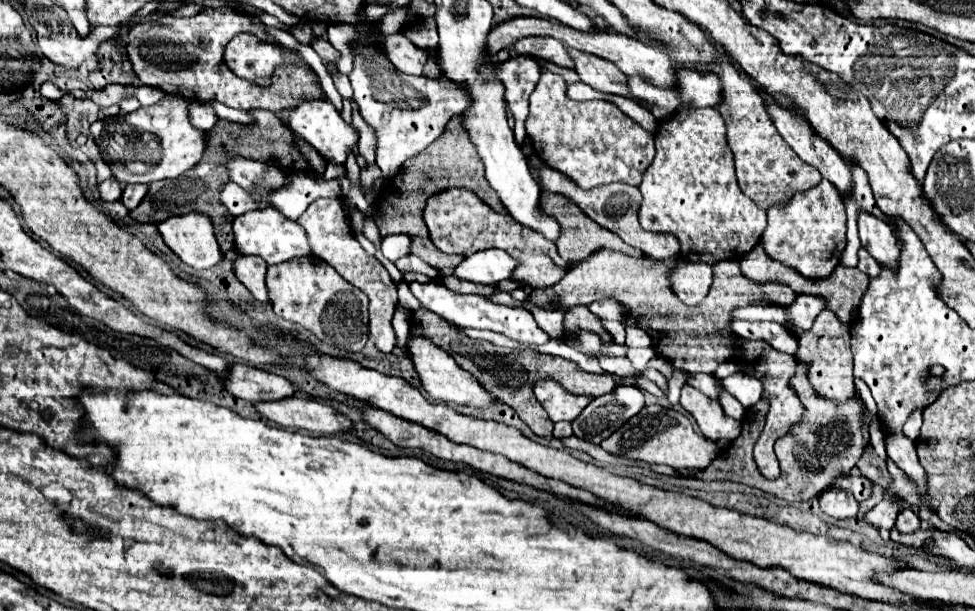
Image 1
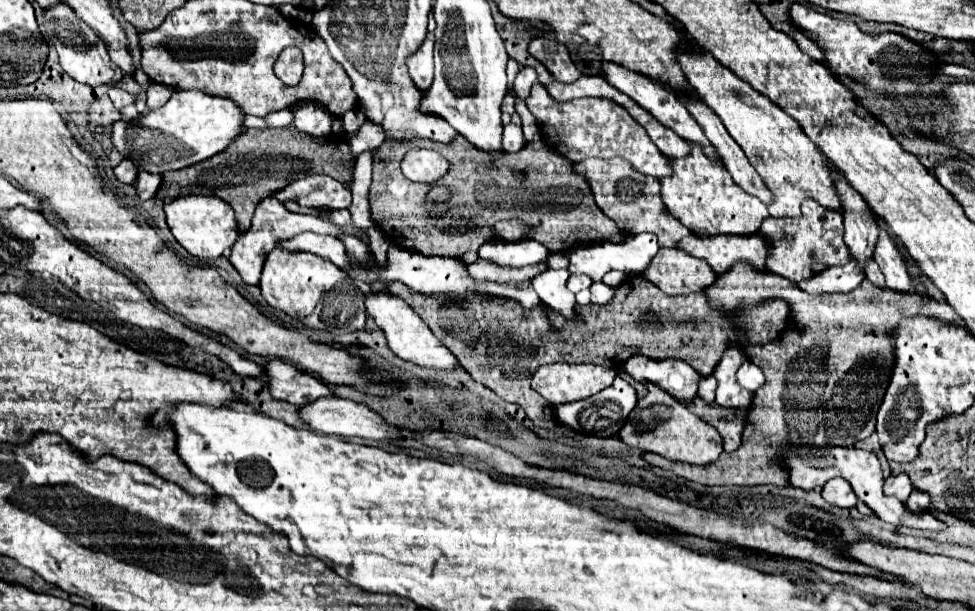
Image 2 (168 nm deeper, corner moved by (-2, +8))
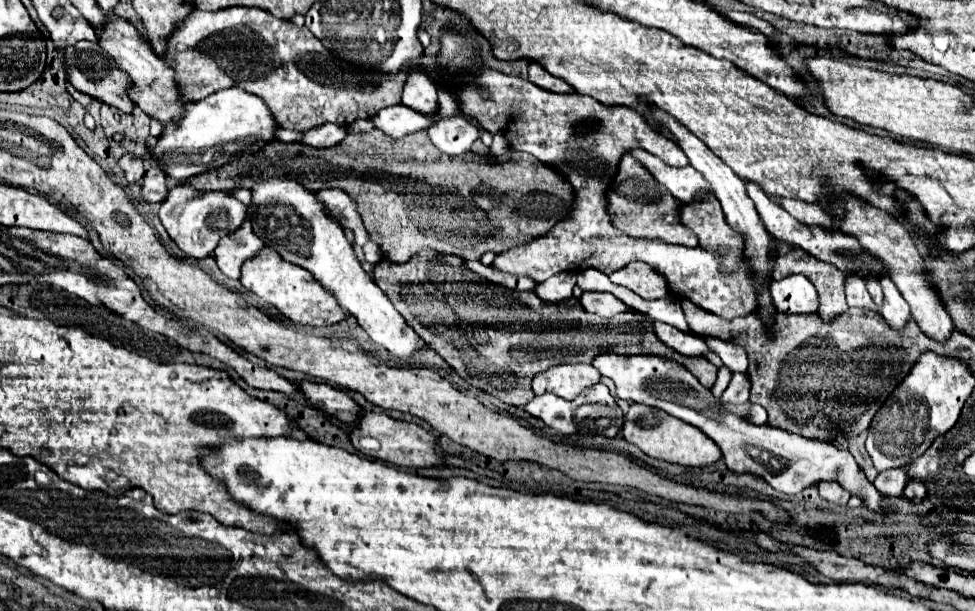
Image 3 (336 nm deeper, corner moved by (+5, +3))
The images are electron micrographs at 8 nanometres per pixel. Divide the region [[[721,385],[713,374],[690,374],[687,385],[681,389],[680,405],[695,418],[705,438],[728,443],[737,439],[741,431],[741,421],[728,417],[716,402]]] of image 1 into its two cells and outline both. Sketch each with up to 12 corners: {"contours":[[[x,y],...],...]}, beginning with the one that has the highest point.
{"contours":[[[690,374],[687,385],[717,400],[721,385],[713,374]],[[688,385],[680,405],[705,438],[737,439],[741,421],[719,402]]]}

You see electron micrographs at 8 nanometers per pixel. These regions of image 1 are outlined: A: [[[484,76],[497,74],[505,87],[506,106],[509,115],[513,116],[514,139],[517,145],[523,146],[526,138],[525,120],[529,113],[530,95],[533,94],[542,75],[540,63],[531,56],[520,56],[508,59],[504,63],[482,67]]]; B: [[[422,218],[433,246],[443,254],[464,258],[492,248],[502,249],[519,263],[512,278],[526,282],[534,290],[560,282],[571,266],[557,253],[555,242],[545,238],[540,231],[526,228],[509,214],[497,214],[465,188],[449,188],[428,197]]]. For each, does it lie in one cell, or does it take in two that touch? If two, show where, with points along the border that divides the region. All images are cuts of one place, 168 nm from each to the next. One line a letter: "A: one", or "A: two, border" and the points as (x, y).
A: one
B: one

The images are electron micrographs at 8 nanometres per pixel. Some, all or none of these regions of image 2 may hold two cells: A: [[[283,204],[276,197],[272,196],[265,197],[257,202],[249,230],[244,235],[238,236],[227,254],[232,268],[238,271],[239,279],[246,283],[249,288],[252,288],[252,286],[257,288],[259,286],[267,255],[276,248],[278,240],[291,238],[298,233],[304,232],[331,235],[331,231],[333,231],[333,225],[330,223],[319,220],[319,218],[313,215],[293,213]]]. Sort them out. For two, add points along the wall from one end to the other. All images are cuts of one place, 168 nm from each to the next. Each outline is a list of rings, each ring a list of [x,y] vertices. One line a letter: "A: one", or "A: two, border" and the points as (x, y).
A: one

